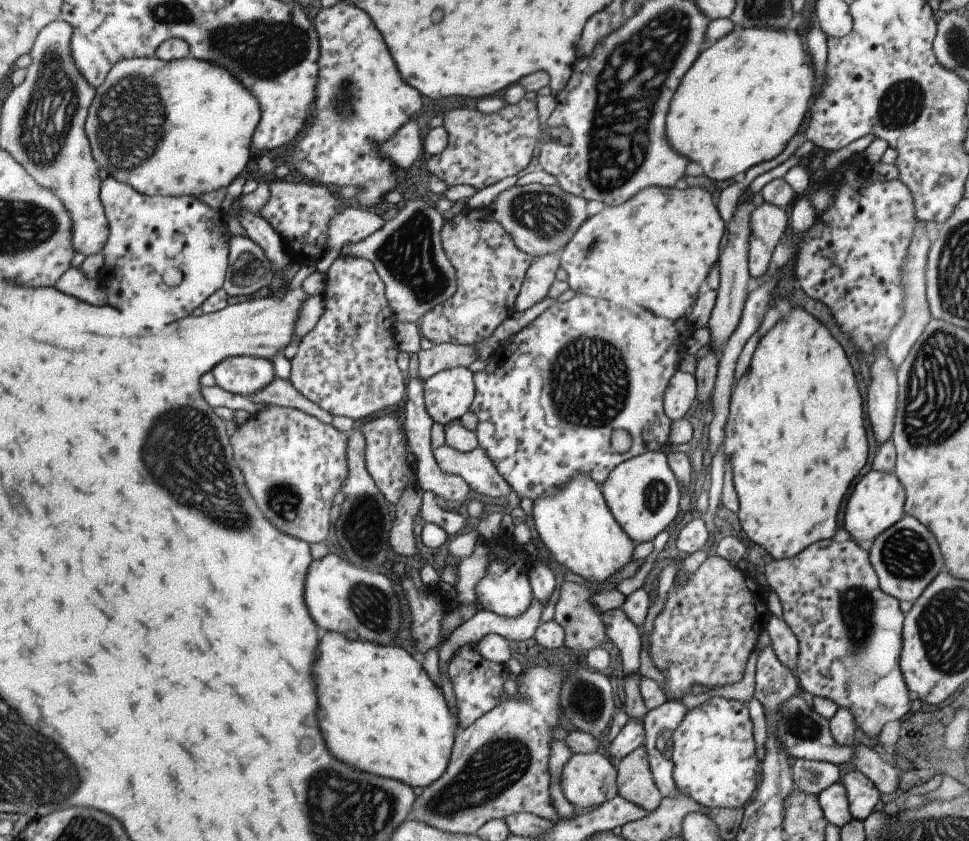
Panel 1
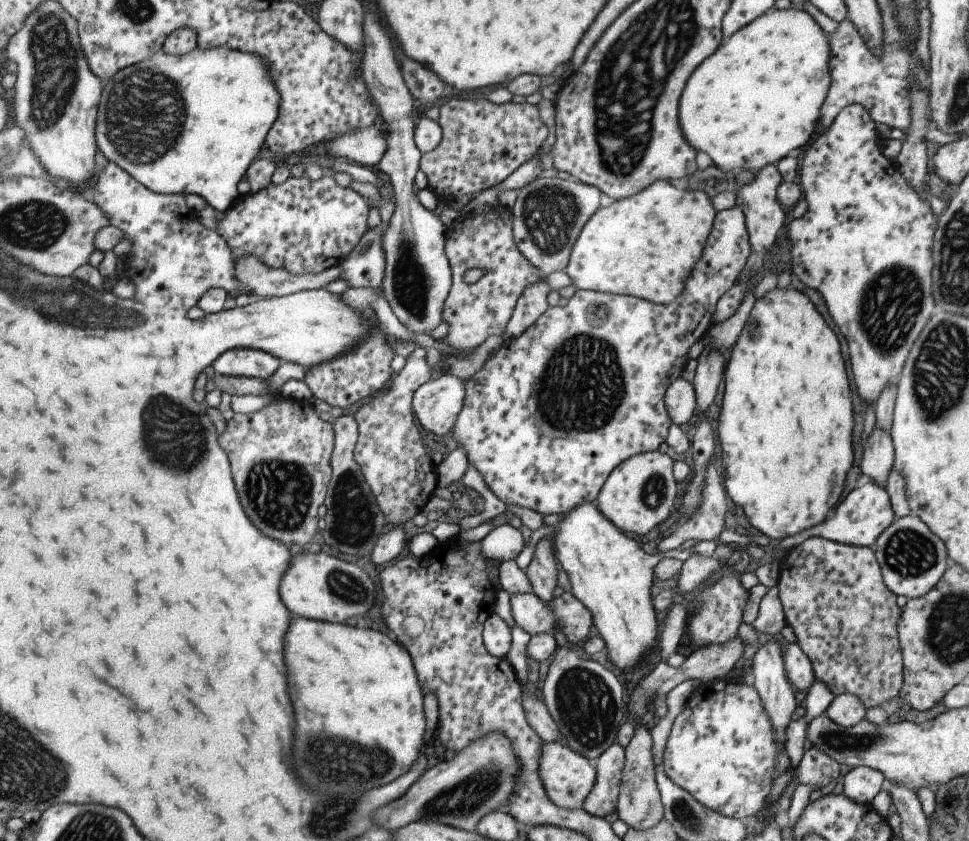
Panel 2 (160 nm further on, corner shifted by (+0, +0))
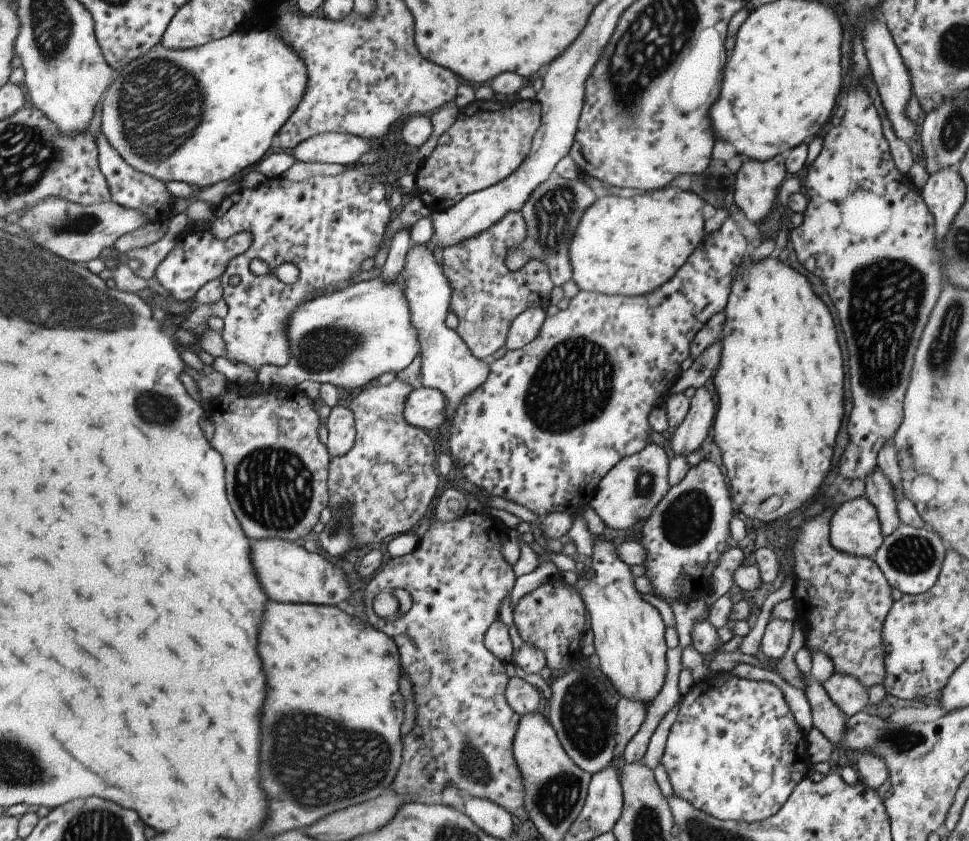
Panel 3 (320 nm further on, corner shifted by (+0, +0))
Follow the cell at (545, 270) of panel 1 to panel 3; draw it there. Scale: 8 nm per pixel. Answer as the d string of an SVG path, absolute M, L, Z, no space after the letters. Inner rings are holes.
M539 307L527 308L513 320L506 336L505 349L512 351L534 340L545 318L545 310Z

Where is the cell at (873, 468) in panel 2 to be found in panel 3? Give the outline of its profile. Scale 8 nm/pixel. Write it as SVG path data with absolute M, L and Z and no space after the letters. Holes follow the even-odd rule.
M876 470L865 477L864 497L876 510L880 533L890 535L900 524L894 500L894 490L887 479Z

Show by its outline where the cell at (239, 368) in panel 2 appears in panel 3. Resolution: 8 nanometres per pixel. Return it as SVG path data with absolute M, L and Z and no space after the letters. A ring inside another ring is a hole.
M356 165L338 175L315 175L302 181L291 182L282 177L266 179L257 187L240 188L225 196L217 205L209 231L221 240L230 239L240 232L250 232L253 238L250 247L231 260L220 278L224 284L224 300L229 308L221 334L228 351L227 360L242 362L255 369L263 368L265 364L287 366L292 359L288 329L294 313L318 297L353 285L349 280L361 274L363 262L377 256L386 238L387 226L393 219L391 211L383 182L377 176L363 172L363 169L359 170ZM255 258L265 262L269 273L255 276L251 272L251 262ZM287 262L299 268L299 279L294 284L285 284L275 276L275 268Z

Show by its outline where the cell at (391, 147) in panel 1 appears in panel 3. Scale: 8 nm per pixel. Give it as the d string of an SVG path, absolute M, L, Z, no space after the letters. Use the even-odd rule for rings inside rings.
M323 133L304 140L291 152L299 162L334 162L348 168L359 163L365 152L369 152L371 146L367 139L351 135L349 133Z

